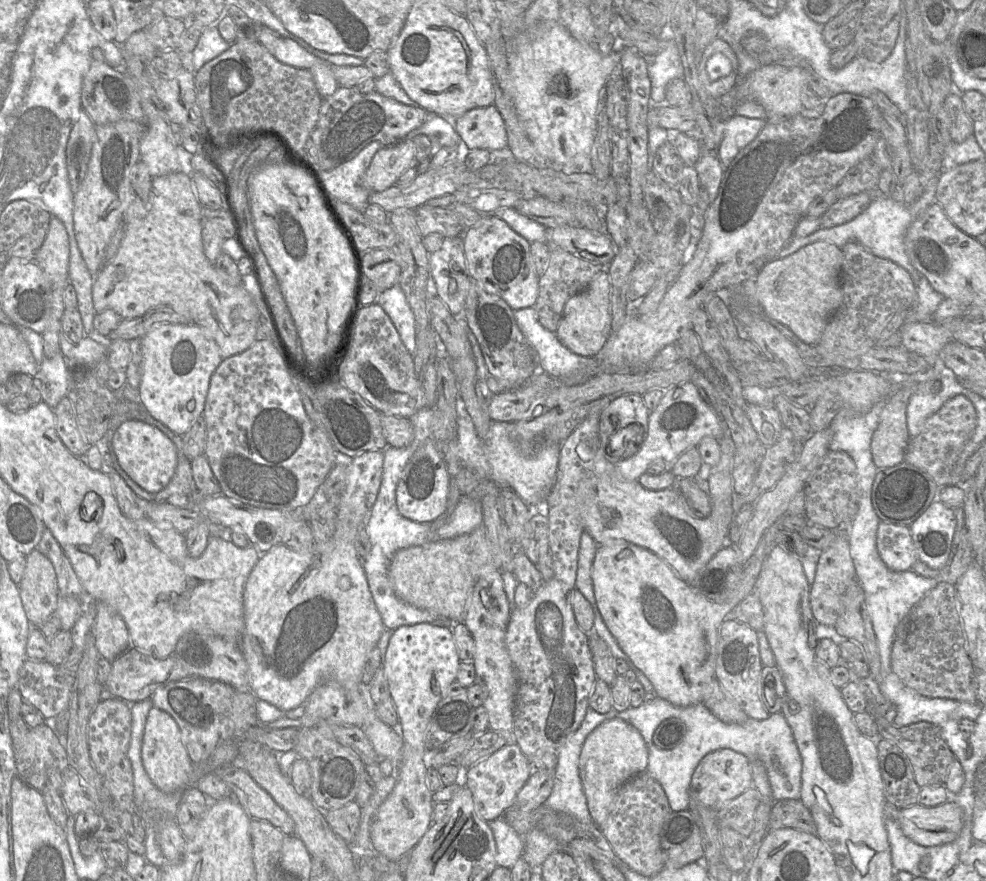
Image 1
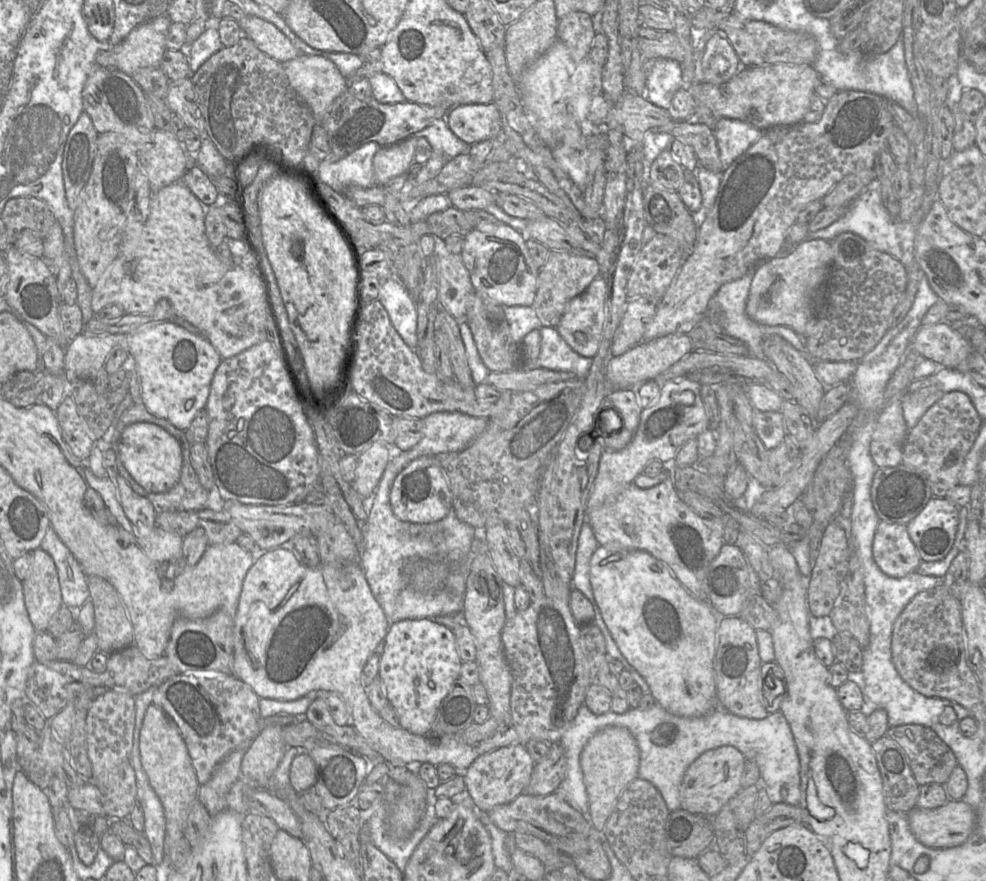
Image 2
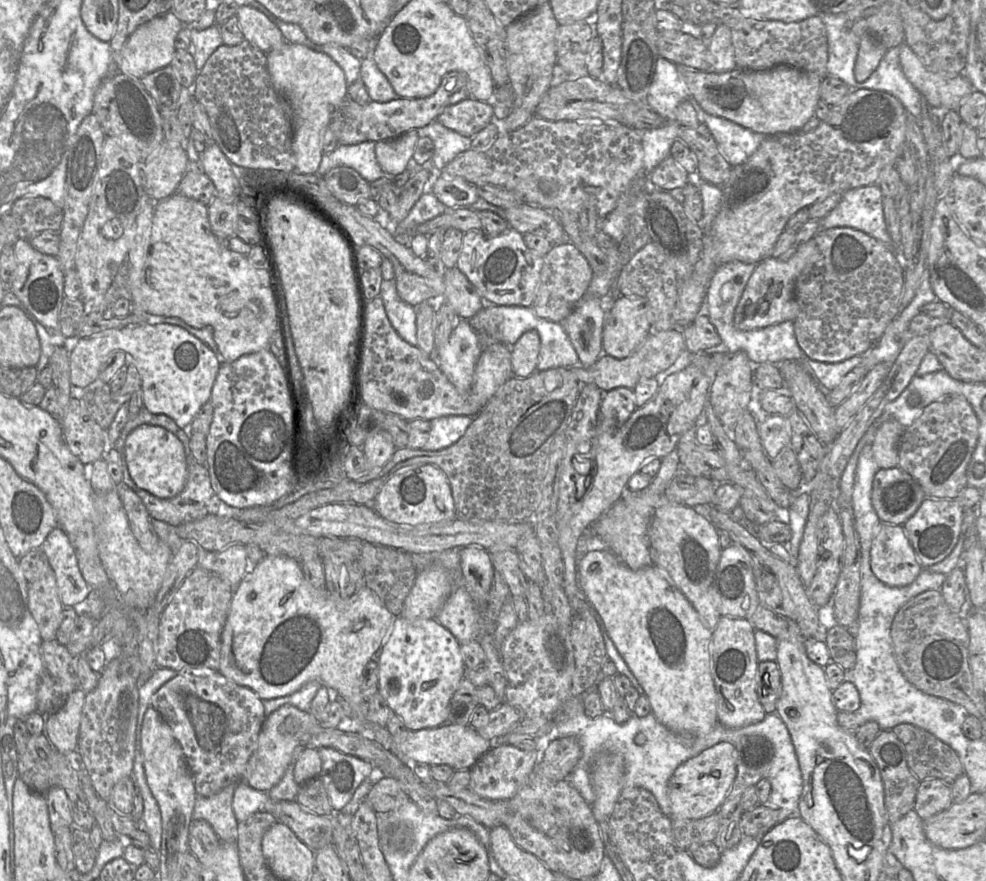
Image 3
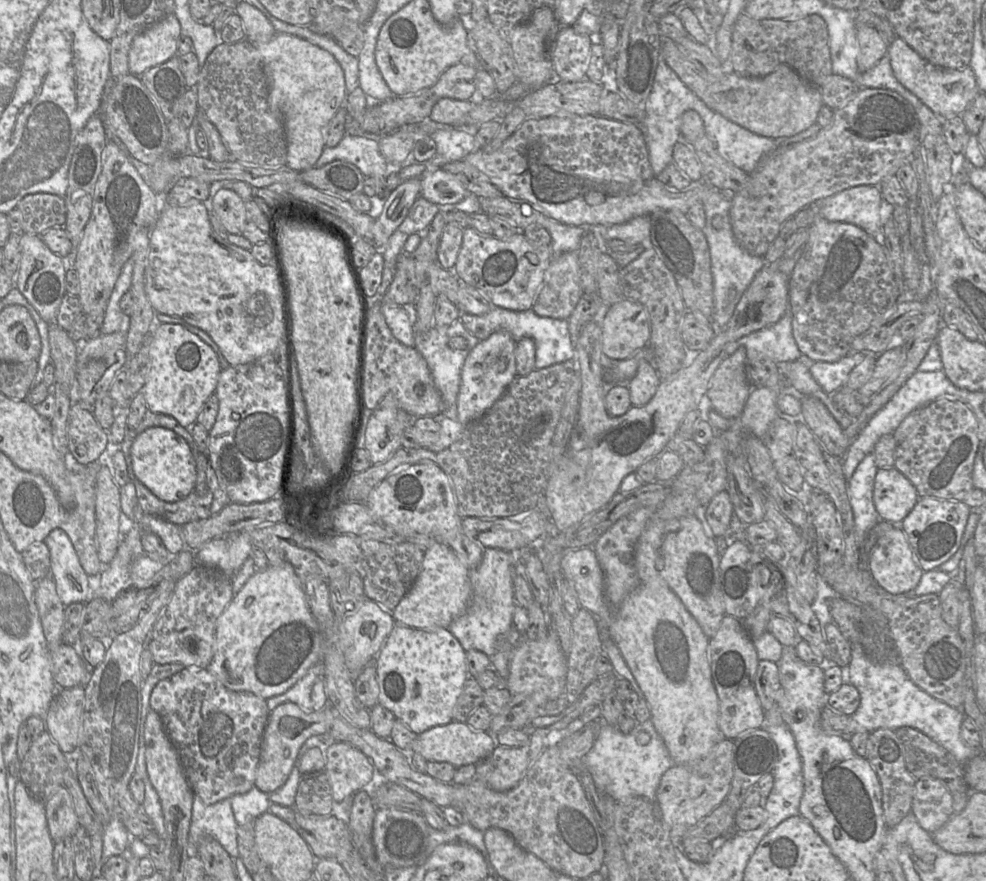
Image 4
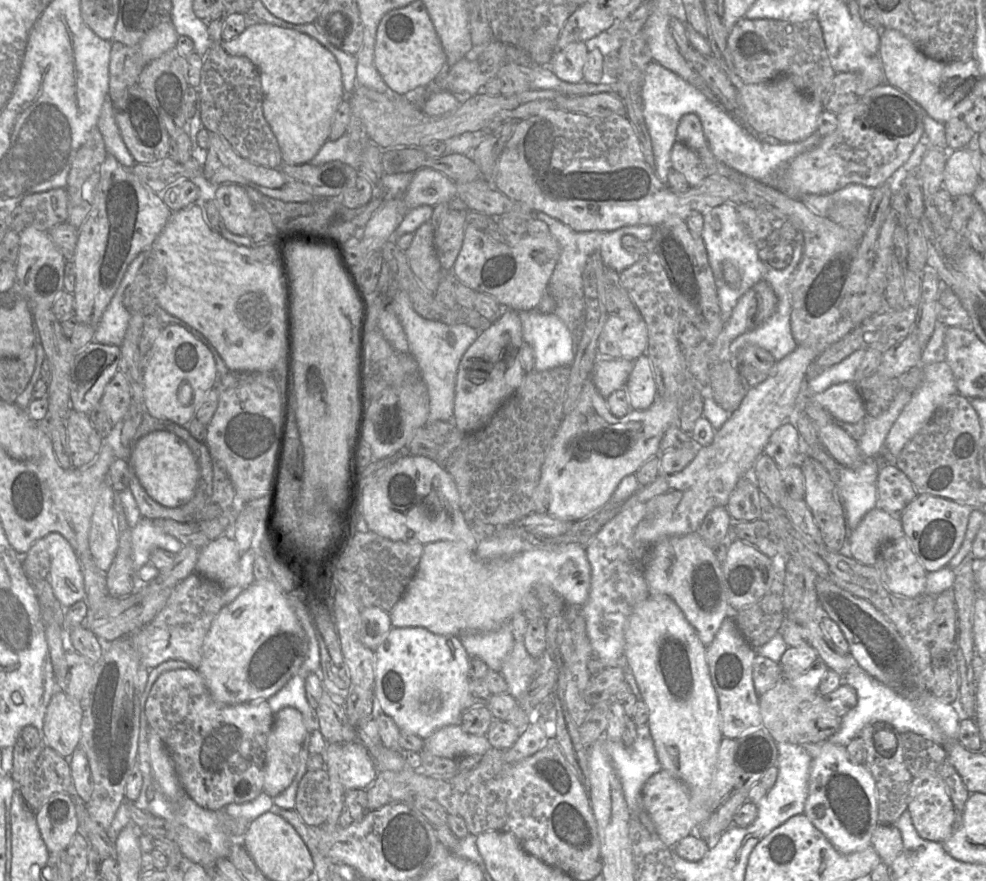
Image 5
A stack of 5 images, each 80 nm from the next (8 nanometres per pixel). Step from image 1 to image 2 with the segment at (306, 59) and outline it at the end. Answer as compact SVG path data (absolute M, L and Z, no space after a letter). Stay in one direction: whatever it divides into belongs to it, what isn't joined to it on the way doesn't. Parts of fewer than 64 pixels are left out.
M248 16L243 35L249 37L259 50L280 63L301 54L274 24L256 16Z

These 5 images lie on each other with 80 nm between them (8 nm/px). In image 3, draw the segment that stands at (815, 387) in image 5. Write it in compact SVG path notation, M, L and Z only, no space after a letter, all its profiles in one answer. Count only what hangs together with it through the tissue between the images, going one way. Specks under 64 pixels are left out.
M857 355L836 363L819 362L812 360L808 356L803 356L797 360L799 362L807 362L814 371L817 381L831 391L840 384L842 379L852 369L861 364L863 355Z

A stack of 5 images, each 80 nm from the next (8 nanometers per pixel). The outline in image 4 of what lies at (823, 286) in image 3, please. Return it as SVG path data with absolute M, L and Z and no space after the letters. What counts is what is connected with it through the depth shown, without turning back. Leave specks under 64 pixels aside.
M816 215L814 222L808 228L809 237L803 248L803 253L796 263L793 273L789 278L789 301L792 308L792 330L797 346L802 354L807 355L814 361L836 362L850 353L853 340L865 332L871 323L889 310L899 299L899 290L894 278L894 272L889 265L884 248L863 229L848 223L832 222Z

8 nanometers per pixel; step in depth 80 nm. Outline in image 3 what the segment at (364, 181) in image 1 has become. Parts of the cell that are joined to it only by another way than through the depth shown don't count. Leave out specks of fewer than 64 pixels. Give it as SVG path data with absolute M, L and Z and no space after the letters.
M410 130L397 138L376 142L376 160L385 176L396 176L414 162L412 157L419 138L417 130Z

